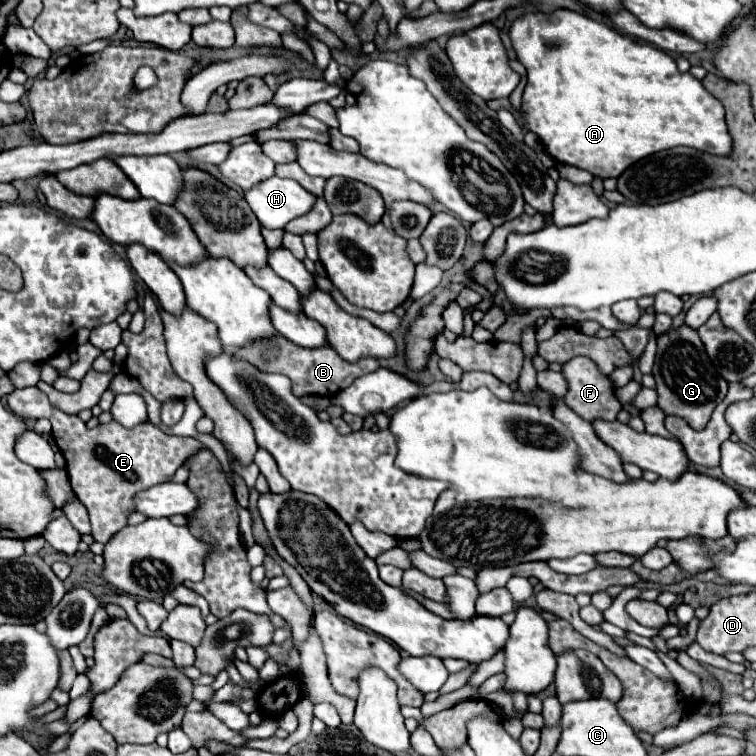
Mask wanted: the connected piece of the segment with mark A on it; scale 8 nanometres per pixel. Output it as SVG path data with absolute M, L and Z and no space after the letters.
M555 9L551 13L541 13L541 11L529 11L521 17L517 17L511 27L509 27L509 39L513 41L513 49L517 53L517 59L525 65L527 69L527 85L523 91L523 111L525 111L525 119L527 119L527 129L533 131L541 143L545 145L545 149L549 151L549 155L553 159L557 159L559 163L565 165L573 165L579 169L585 169L601 179L607 177L619 177L629 165L633 165L635 161L653 155L657 151L663 149L671 149L677 145L685 145L685 147L693 147L699 151L707 151L711 155L727 155L731 151L731 135L727 131L725 125L725 111L723 105L701 85L701 81L697 81L691 73L679 73L675 61L671 55L667 55L665 51L659 51L657 47L649 45L649 43L635 43L619 33L615 33L613 29L577 13L571 9Z

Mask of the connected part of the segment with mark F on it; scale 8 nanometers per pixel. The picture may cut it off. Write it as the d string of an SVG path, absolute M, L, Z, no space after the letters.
M573 357L571 361L563 363L561 369L565 381L567 381L567 395L565 403L583 419L593 421L593 419L617 419L617 413L621 411L621 401L615 397L615 387L611 385L611 379L597 369L597 363L591 361L589 357Z

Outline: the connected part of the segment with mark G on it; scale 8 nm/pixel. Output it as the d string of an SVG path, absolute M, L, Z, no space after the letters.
M681 325L679 329L671 329L657 337L657 355L653 377L657 381L657 407L665 415L683 417L693 429L703 429L717 407L717 403L727 395L727 383L711 365L703 341L695 329L689 325Z

